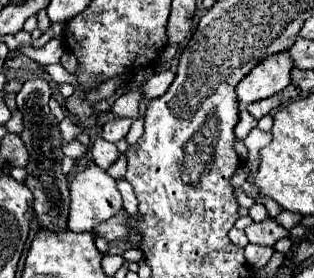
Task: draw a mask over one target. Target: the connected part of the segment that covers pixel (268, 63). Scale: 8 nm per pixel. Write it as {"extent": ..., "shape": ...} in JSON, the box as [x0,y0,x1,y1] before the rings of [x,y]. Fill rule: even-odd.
{"extent":[237,52,293,106],"shape":[[[279,52],[275,56],[261,60],[237,84],[239,104],[245,106],[249,102],[263,100],[267,96],[281,92],[291,82],[291,68],[293,68],[293,60],[291,60],[289,52]]]}

